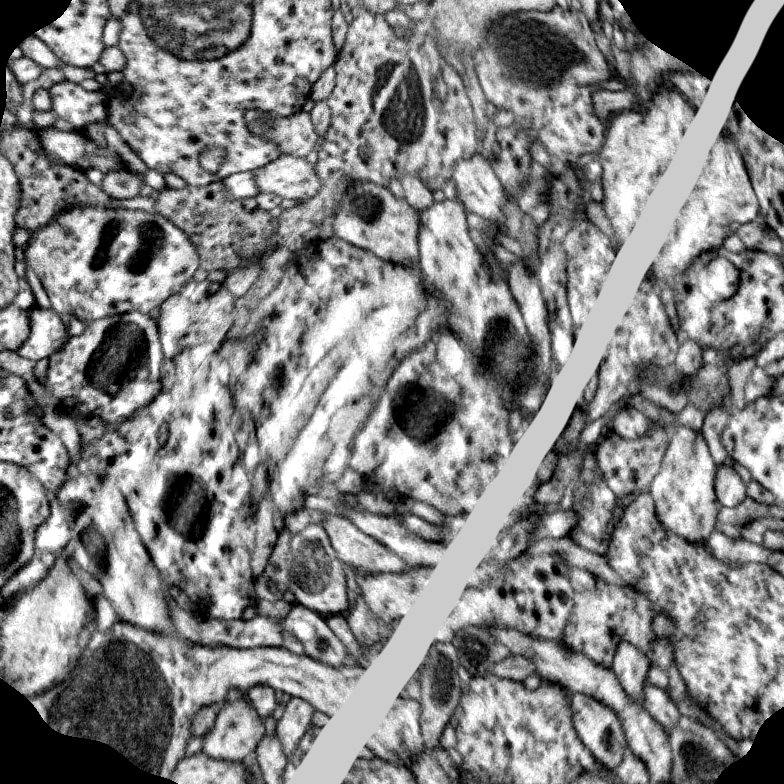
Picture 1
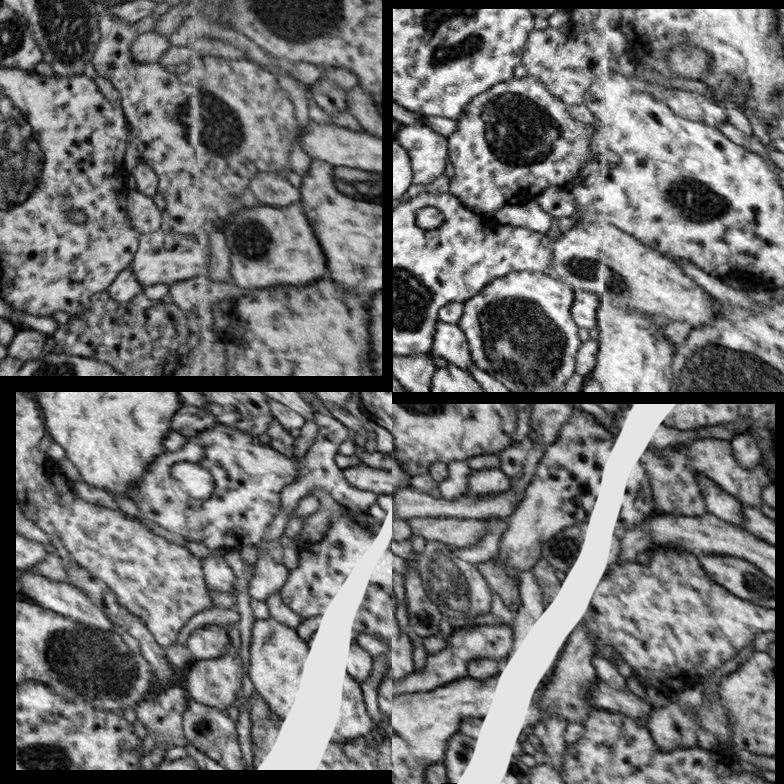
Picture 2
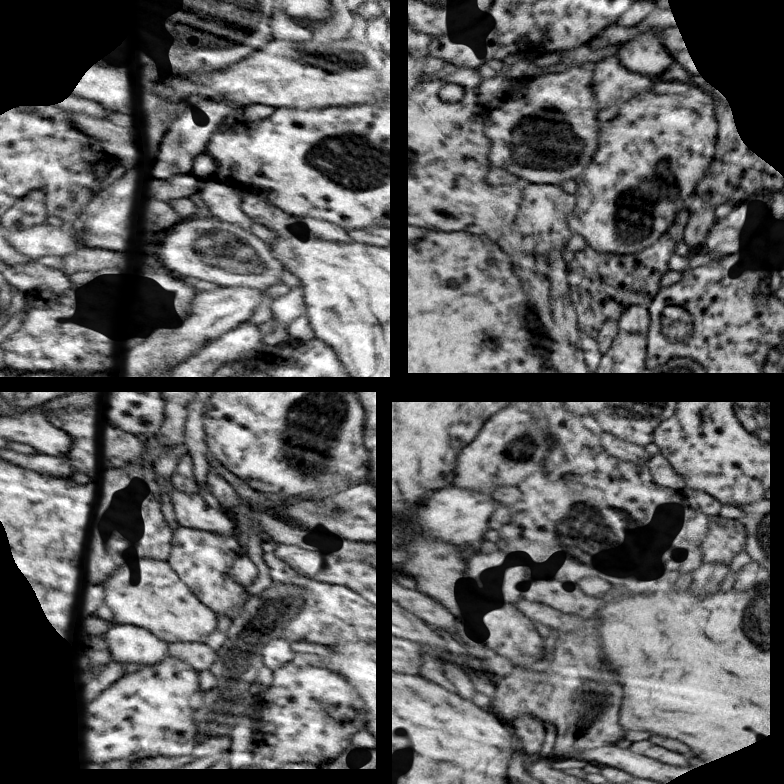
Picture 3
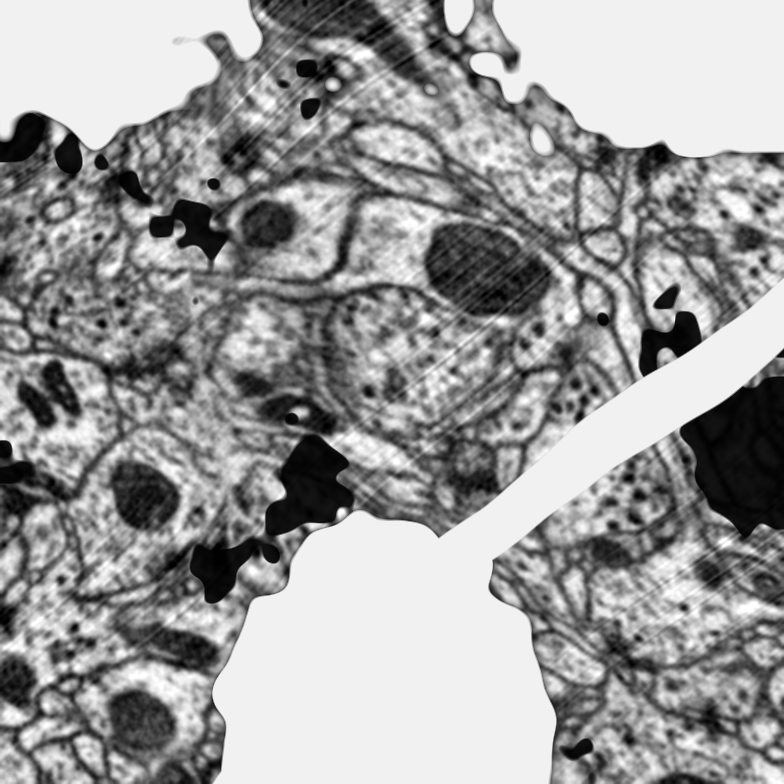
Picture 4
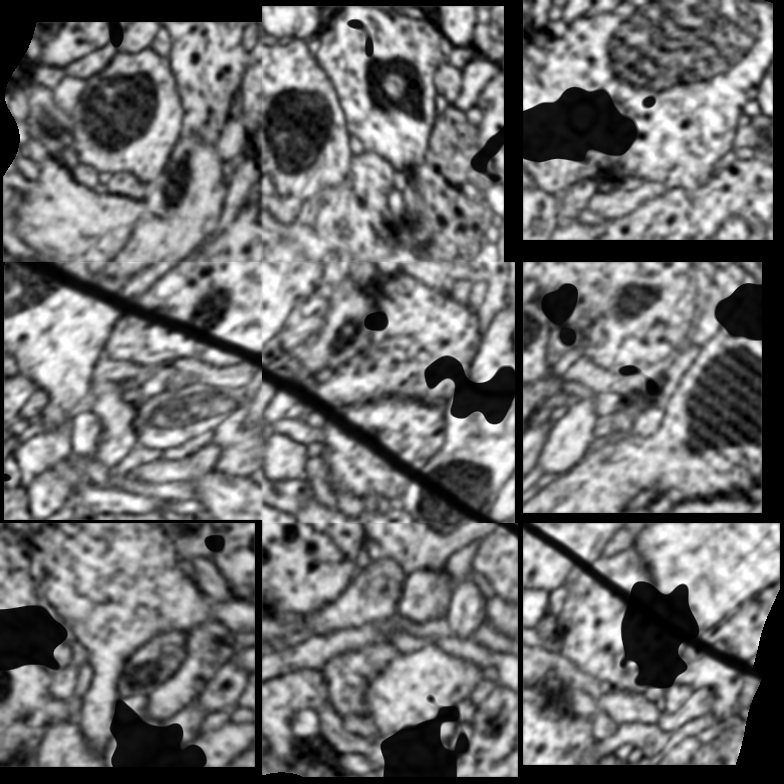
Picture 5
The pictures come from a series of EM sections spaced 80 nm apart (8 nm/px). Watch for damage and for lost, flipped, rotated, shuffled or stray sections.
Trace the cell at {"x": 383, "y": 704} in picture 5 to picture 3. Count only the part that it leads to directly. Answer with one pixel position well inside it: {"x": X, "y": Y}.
{"x": 151, "y": 594}

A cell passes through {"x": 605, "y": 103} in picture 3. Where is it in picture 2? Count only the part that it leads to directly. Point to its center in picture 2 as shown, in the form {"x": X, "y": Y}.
{"x": 428, "y": 153}

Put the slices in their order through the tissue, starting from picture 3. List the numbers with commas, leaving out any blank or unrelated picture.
3, 1, 2, 5, 4

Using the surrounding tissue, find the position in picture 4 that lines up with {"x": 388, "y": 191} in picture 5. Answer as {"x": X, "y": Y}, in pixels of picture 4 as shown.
{"x": 143, "y": 391}

